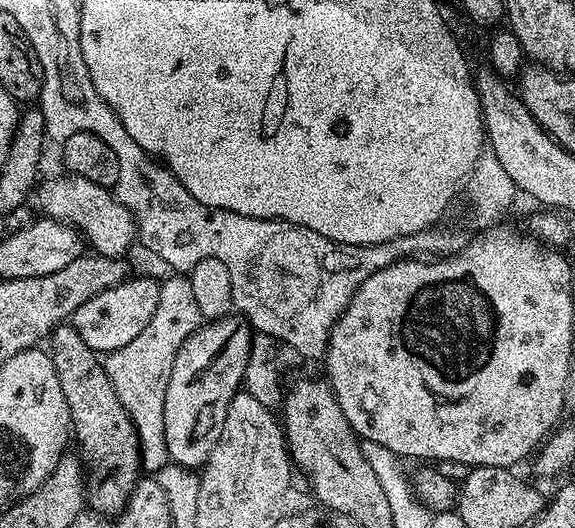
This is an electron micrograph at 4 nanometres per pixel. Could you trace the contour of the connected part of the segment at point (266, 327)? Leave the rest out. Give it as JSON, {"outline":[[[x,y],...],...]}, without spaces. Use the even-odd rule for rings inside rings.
{"outline":[[[104,101],[96,105],[96,123],[102,123],[102,143],[108,144],[114,150],[114,155],[118,155],[118,183],[114,192],[136,220],[139,240],[144,240],[145,247],[153,249],[172,269],[189,271],[202,259],[220,259],[226,263],[233,284],[234,306],[256,333],[281,339],[299,339],[304,333],[330,335],[337,319],[351,303],[352,296],[360,290],[362,283],[366,283],[366,279],[370,279],[370,275],[390,267],[395,261],[448,255],[457,248],[450,234],[437,231],[425,231],[414,237],[399,237],[377,245],[347,245],[326,239],[326,235],[318,235],[318,231],[310,231],[288,221],[262,221],[259,217],[206,207],[198,203],[190,191],[186,191],[184,184],[168,170],[167,165],[138,147],[134,139],[130,139],[130,131],[122,127],[118,115]]]}

